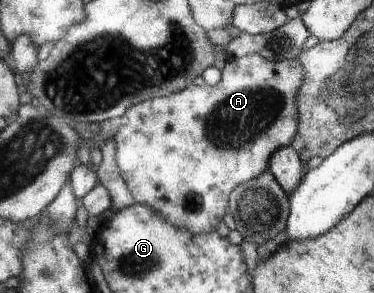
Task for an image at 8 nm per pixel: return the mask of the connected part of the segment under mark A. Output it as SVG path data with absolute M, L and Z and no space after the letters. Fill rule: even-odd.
M249 54L241 58L228 56L227 62L221 70L221 76L221 81L217 86L209 86L207 83L203 84L203 86L196 86L192 83L184 90L170 96L149 98L144 102L139 102L139 104L134 105L123 116L115 120L117 124L117 134L114 136L115 160L119 168L119 174L125 180L129 194L133 196L134 203L151 206L153 212L157 212L169 224L173 224L179 230L184 229L192 232L192 234L215 232L215 228L219 226L219 222L223 220L223 216L227 212L229 194L232 194L232 191L236 190L237 186L261 176L269 168L269 158L283 146L291 145L291 142L296 140L296 136L300 132L299 107L296 99L301 82L304 82L304 68L297 59L268 60L263 58L263 56L259 56L259 54Z

